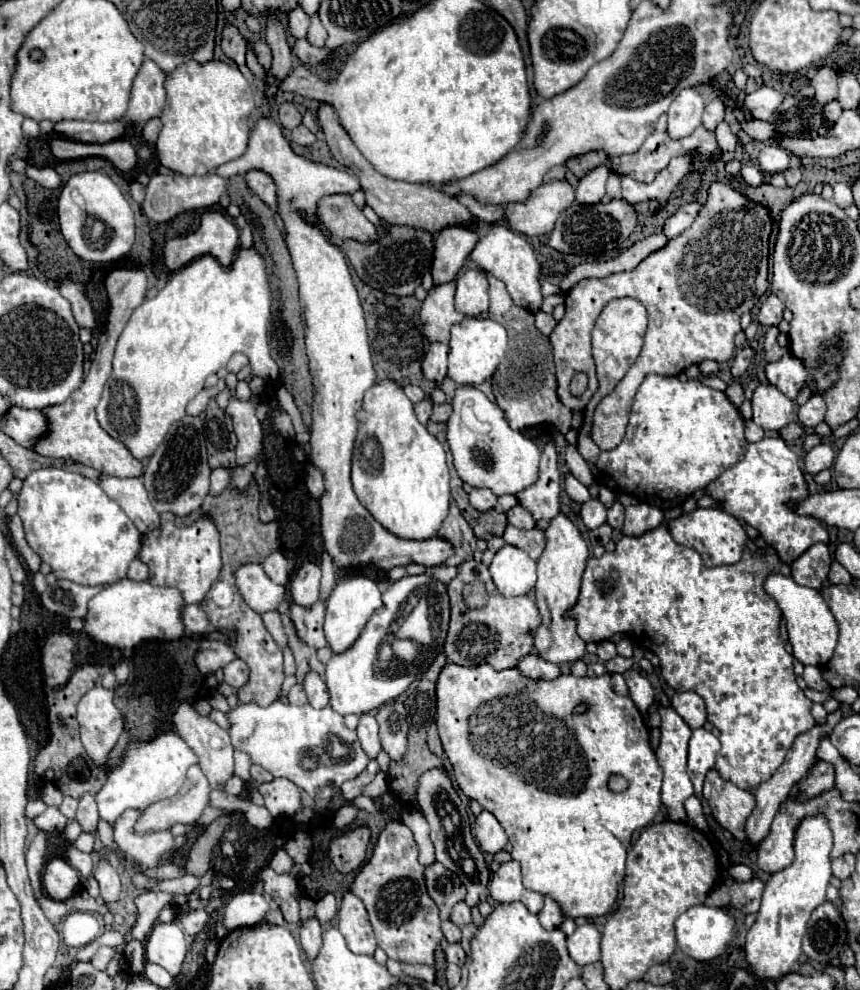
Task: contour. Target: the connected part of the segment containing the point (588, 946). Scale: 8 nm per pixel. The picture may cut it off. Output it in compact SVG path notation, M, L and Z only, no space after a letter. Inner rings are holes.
M591 922L579 926L573 932L573 936L567 938L567 946L569 946L571 958L579 966L597 962L599 960L599 940L601 940L601 934Z

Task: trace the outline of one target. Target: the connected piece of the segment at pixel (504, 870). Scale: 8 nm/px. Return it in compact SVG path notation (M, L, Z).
M515 860L501 864L489 882L489 894L497 902L523 902L529 912L537 914L543 908L543 896L527 890L521 884L521 868Z

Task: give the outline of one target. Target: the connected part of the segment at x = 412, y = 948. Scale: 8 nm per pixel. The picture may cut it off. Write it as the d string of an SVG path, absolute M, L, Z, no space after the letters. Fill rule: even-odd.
M389 822L385 826L385 830L379 834L379 838L373 846L373 854L371 854L369 862L357 874L357 878L351 886L351 892L365 904L365 908L369 912L371 926L375 930L377 946L383 948L391 960L409 962L409 964L429 964L429 966L435 964L433 954L435 954L435 948L439 946L439 942L443 938L439 910L437 910L435 902L431 900L431 896L427 894L425 866L419 862L417 844L413 840L411 830L403 822Z

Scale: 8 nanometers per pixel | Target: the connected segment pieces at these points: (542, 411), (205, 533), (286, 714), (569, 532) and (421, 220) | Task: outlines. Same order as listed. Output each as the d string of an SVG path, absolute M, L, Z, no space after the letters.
M485 274L489 276L489 294L491 294L491 304L489 304L489 318L491 320L497 320L499 324L505 326L507 334L509 334L509 354L507 354L507 360L517 360L517 362L503 362L495 374L493 374L493 392L495 392L495 398L497 398L497 404L505 410L505 418L509 422L509 426L513 430L523 430L523 428L529 428L529 426L537 426L537 424L543 424L543 422L549 422L553 424L561 434L567 434L569 428L571 428L571 410L565 408L557 396L557 380L555 380L555 374L553 374L553 348L551 348L551 342L547 336L543 336L535 324L533 324L533 314L523 310L523 308L517 308L513 306L513 300L509 296L509 292L505 290L505 284L497 278L493 278L491 274Z
M161 514L161 528L143 536L143 548L139 558L149 566L149 582L155 586L173 586L181 592L185 604L199 604L221 570L219 532L215 524L201 516L191 526L177 528Z
M275 700L267 708L259 704L239 704L229 714L231 742L237 750L247 752L253 764L263 766L275 778L287 778L303 788L315 800L333 798L341 784L359 776L369 764L369 756L359 746L357 734L349 730L343 716L331 706L313 708L311 704L293 706Z
M559 512L545 530L545 550L537 560L537 608L541 614L541 626L535 634L535 648L543 660L565 664L581 660L585 654L585 642L575 632L575 620L567 618L565 612L575 606L581 586L581 576L589 558L589 548L579 532L579 528L571 522L571 518Z
M323 104L319 108L319 124L321 124L323 132L325 132L325 138L327 138L327 144L331 148L331 154L359 178L361 188L365 190L365 196L367 196L367 204L387 224L421 228L425 232L435 234L435 232L441 232L443 228L447 228L447 226L465 226L467 228L473 222L473 214L463 204L459 204L455 198L449 198L441 190L435 190L429 184L409 184L409 182L391 180L391 178L379 174L369 164L369 160L365 160L365 156L357 150L357 146L351 142L349 134L339 124L337 114L335 114L335 110L329 104Z

